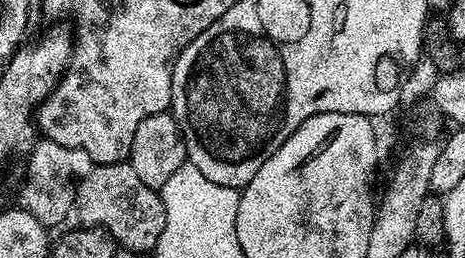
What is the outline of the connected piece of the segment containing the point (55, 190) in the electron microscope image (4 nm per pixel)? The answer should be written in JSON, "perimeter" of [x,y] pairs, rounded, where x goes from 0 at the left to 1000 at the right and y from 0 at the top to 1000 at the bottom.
{"perimeter":[[[90,539],[65,589],[56,640],[56,705],[47,717],[45,806],[56,810],[101,880],[125,872],[142,837],[161,822],[159,775],[168,752],[168,709],[194,671],[198,628],[181,585],[155,570],[129,570],[129,554]]]}

